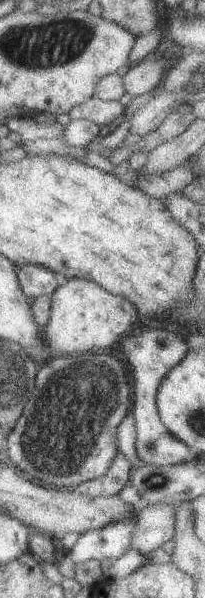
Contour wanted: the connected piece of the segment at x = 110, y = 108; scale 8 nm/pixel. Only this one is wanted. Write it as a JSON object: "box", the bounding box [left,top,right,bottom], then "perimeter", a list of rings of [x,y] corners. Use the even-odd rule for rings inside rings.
{"box":[69,96,124,126],"perimeter":[[[95,96],[86,98],[82,103],[69,109],[71,119],[85,119],[97,126],[107,124],[117,116],[121,116],[124,106],[119,101],[104,101]]]}

